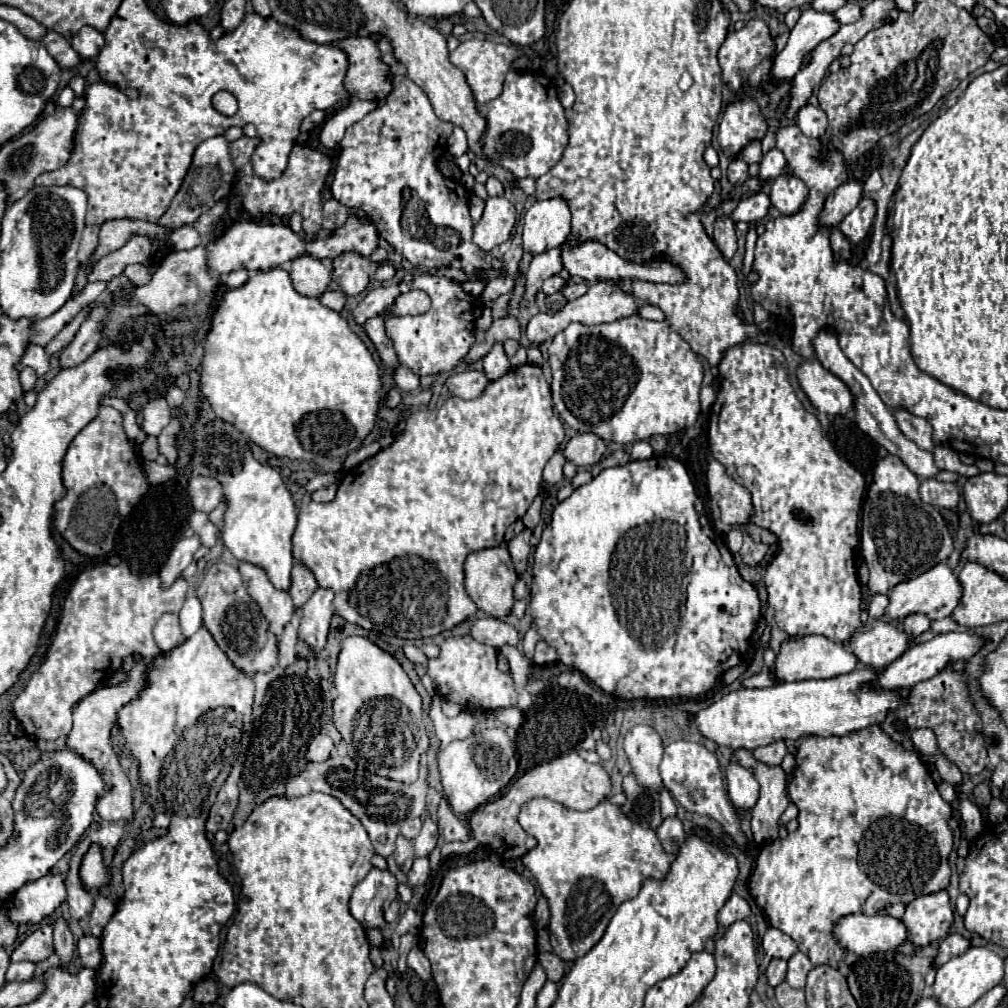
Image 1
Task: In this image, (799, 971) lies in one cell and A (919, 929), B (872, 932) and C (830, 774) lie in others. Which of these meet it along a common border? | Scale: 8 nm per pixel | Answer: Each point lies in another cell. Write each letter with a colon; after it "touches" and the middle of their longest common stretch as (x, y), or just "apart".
A: apart
B: apart
C: touches (807, 956)

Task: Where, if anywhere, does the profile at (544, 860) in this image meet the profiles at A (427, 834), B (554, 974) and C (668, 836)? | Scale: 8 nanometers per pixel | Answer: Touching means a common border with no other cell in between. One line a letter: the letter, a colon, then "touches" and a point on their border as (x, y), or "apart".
A: apart
B: touches (558, 956)
C: touches (660, 844)

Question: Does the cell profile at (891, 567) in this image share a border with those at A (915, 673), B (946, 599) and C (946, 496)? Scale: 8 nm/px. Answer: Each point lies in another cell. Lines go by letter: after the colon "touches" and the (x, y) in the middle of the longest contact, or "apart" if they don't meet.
A: apart
B: touches (914, 577)
C: touches (925, 501)

